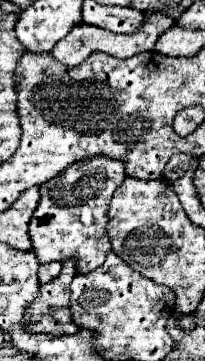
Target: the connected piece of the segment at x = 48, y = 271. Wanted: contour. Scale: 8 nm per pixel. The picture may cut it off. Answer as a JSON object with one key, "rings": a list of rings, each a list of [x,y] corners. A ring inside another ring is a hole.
{"rings":[[[53,262],[53,264],[49,264],[49,266],[39,266],[39,282],[45,284],[45,282],[55,280],[55,278],[59,276],[61,268],[63,268],[61,262]]]}

